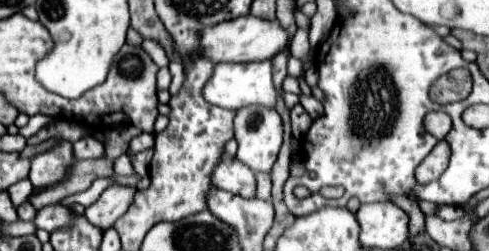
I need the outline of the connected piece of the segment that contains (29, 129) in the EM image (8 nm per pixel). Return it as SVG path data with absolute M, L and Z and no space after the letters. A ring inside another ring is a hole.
M33 115L33 117L29 117L29 123L19 129L19 135L31 137L31 135L35 135L43 125L47 125L49 121L51 121L51 117L47 117L47 115Z

